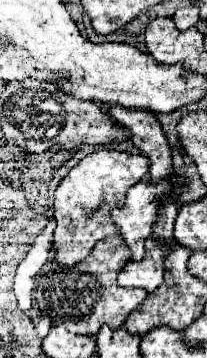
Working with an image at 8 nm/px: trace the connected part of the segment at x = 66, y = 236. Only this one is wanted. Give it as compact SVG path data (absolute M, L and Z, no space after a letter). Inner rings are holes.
M98 149L72 167L54 193L54 219L58 225L54 231L56 263L76 265L100 239L118 235L116 225L112 225L112 219L108 217L108 209L122 205L128 187L138 183L146 173L148 159L144 155L130 155L112 149Z

